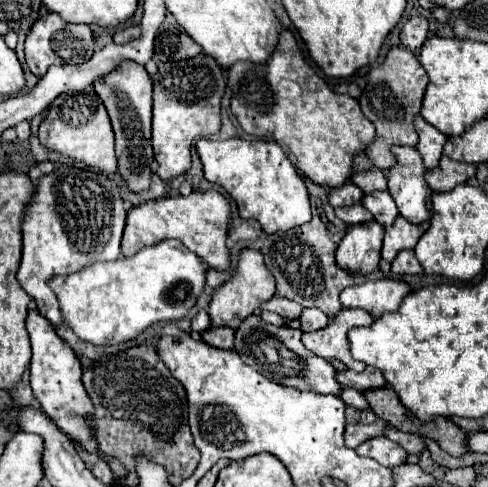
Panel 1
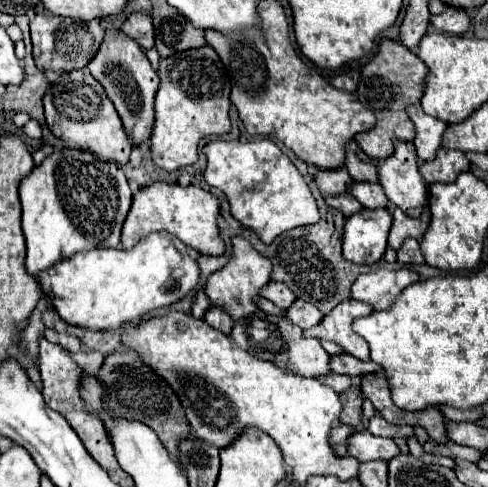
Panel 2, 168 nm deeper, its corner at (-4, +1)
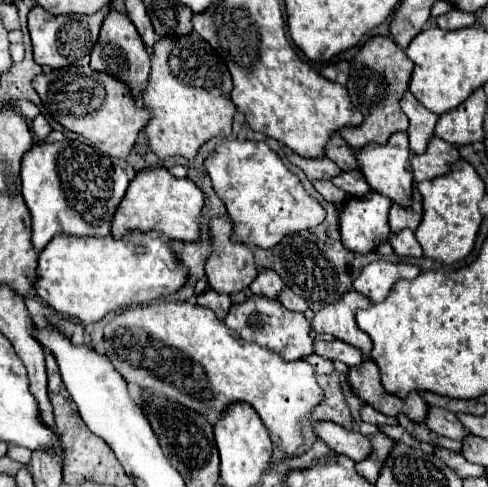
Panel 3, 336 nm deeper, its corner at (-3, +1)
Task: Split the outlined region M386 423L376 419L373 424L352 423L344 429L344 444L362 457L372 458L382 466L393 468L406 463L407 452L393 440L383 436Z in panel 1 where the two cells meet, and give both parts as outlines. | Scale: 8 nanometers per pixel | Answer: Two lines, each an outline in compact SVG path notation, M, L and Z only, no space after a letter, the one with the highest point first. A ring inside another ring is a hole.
M376 419L373 424L352 423L347 424L344 429L344 444L348 448L356 449L362 442L383 436L386 423L382 419Z
M386 436L370 438L370 440L366 440L366 442L362 442L360 446L357 446L355 451L358 455L372 458L378 464L387 466L390 469L406 463L407 459L407 452L396 442L386 438Z

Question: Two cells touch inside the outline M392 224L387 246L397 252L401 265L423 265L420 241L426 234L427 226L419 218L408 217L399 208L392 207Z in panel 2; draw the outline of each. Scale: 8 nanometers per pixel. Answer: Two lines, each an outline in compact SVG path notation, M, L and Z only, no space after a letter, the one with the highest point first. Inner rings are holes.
M392 207L392 224L387 239L387 246L398 252L404 240L414 238L421 241L426 234L427 226L419 218L408 217L399 208Z
M414 238L404 240L404 244L397 252L397 261L401 265L423 265L424 257L421 253L420 242Z

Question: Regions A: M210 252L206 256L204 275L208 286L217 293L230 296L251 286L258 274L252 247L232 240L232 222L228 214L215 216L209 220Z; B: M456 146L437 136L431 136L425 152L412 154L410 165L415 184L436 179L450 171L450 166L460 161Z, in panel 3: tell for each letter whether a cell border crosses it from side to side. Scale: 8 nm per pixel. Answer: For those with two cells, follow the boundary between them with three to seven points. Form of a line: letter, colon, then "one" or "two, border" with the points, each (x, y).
A: one
B: one

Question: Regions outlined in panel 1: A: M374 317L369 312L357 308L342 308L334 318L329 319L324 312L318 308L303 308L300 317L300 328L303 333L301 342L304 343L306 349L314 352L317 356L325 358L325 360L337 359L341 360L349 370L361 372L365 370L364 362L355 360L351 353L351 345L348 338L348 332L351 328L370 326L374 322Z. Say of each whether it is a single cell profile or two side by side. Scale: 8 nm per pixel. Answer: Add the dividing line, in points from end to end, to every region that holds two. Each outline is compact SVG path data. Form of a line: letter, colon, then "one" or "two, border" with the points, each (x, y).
A: two, border (329, 319), (323, 327), (303, 332)

